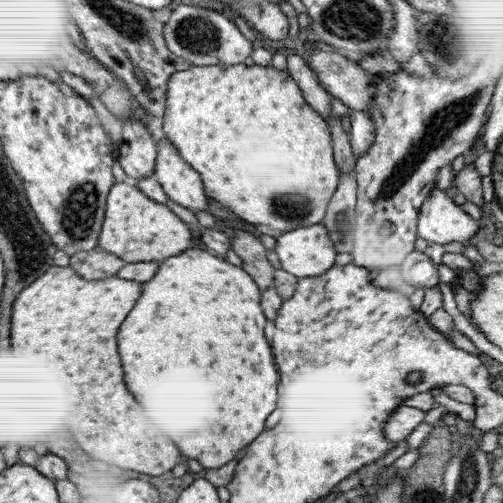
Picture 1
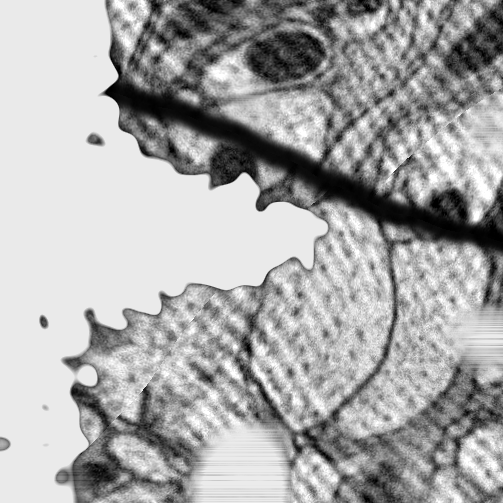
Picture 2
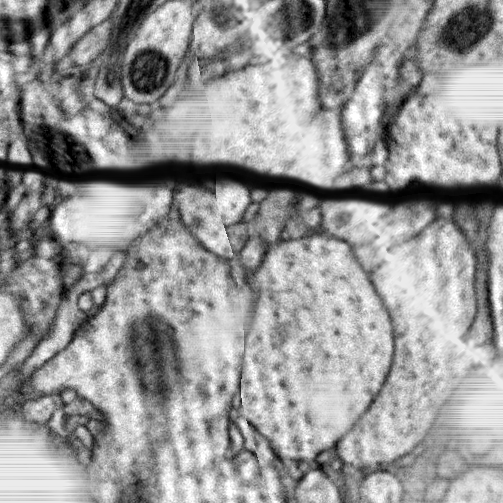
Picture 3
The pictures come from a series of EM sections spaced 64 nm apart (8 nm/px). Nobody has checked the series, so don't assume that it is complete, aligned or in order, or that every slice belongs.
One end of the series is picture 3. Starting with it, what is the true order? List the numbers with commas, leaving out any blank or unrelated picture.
3, 1, 2

